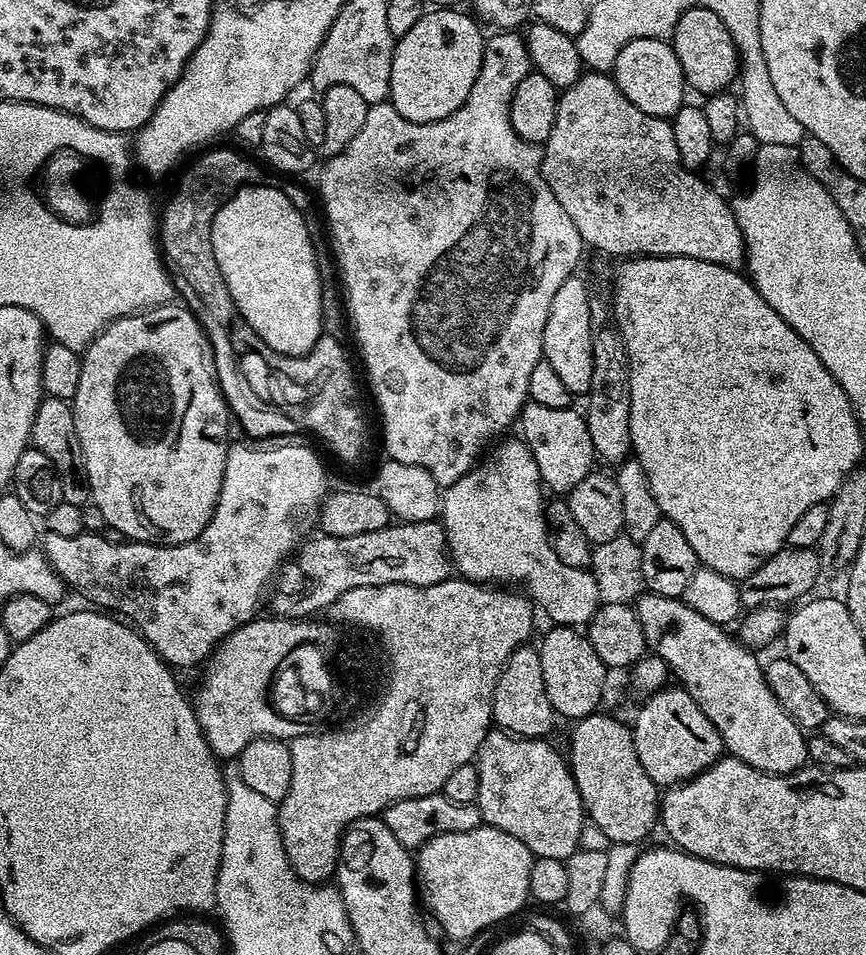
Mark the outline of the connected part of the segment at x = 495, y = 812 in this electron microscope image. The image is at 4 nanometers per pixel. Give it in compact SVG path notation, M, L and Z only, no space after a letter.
M490 730L482 738L482 746L476 751L475 765L478 770L478 798L480 819L487 827L497 828L518 838L522 846L532 851L533 857L554 858L566 861L580 847L579 836L586 823L582 798L578 786L568 771L568 761L544 738L517 738L511 732Z

